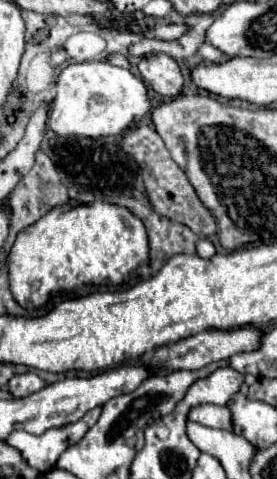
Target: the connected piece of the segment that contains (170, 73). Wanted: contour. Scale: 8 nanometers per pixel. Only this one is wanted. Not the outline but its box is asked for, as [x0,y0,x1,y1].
[138,54,184,96]

